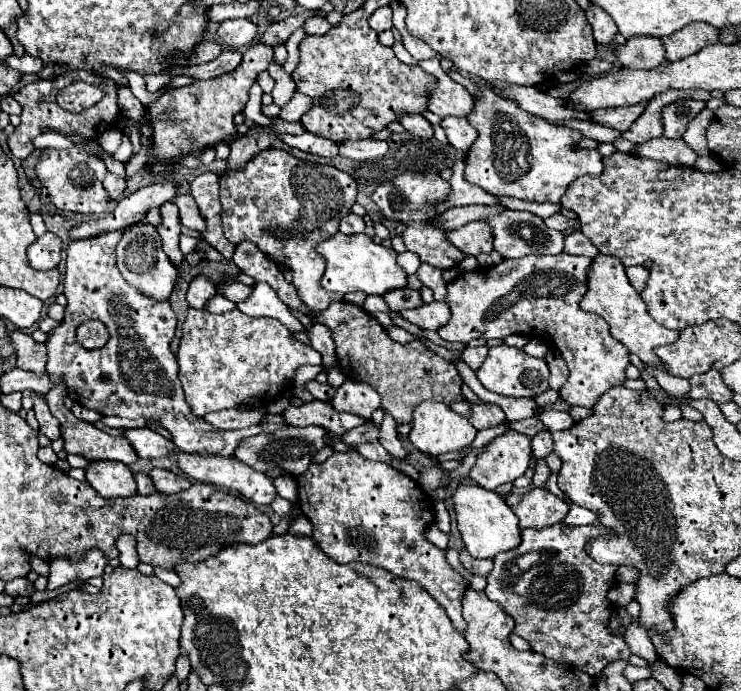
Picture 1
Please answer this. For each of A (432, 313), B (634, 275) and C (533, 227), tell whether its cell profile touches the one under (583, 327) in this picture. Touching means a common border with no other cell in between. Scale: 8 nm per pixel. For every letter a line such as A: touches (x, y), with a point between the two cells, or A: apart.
A: touches (450, 315)
B: apart
C: touches (533, 254)

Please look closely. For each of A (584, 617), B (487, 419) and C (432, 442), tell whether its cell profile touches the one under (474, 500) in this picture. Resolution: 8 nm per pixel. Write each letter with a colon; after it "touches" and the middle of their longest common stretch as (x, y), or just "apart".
A: touches (510, 549)
B: apart
C: apart

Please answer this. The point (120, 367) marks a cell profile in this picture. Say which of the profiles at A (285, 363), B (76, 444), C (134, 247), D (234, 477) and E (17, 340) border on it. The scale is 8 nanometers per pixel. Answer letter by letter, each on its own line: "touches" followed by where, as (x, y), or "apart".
A: touches (183, 391)
B: touches (62, 386)
C: touches (128, 281)
D: touches (204, 454)
E: touches (47, 357)

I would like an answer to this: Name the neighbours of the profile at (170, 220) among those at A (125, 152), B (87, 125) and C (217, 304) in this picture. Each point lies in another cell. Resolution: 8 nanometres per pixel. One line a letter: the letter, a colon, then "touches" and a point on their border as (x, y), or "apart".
A: apart
B: apart
C: apart

